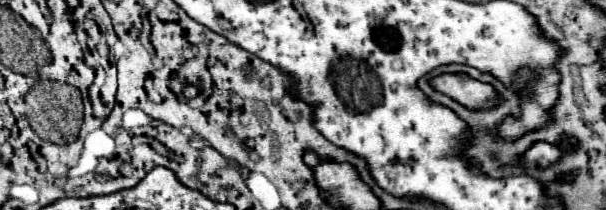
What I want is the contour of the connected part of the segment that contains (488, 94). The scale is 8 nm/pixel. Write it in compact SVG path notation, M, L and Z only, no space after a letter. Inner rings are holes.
M443 74L431 80L431 84L467 108L491 108L501 102L489 84L477 82L465 74Z

